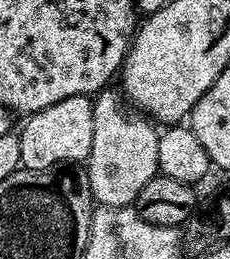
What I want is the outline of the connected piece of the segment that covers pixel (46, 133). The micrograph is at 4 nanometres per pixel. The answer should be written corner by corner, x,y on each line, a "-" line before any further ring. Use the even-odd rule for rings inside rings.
90,96
61,98
45,110
30,113
23,129
17,135
21,142
21,165
28,172
40,172
46,168
75,166
86,161
93,146
93,100

